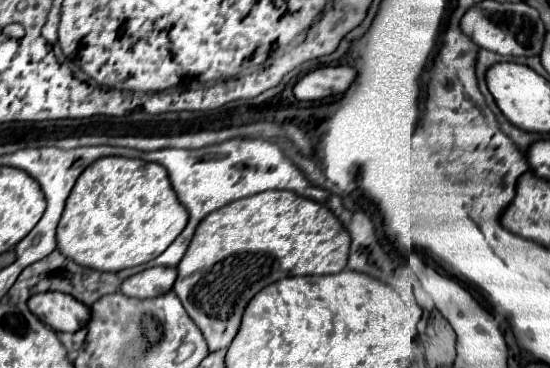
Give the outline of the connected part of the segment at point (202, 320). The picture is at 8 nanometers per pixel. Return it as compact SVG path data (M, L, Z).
M264 191L252 197L244 197L240 201L232 201L230 205L204 217L204 221L198 225L190 241L190 247L186 249L182 261L176 267L178 277L172 289L176 291L190 319L202 331L208 343L208 351L226 349L240 327L246 303L260 289L288 275L340 273L348 263L348 249L350 249L348 231L344 231L344 225L324 203L300 197L294 191Z

